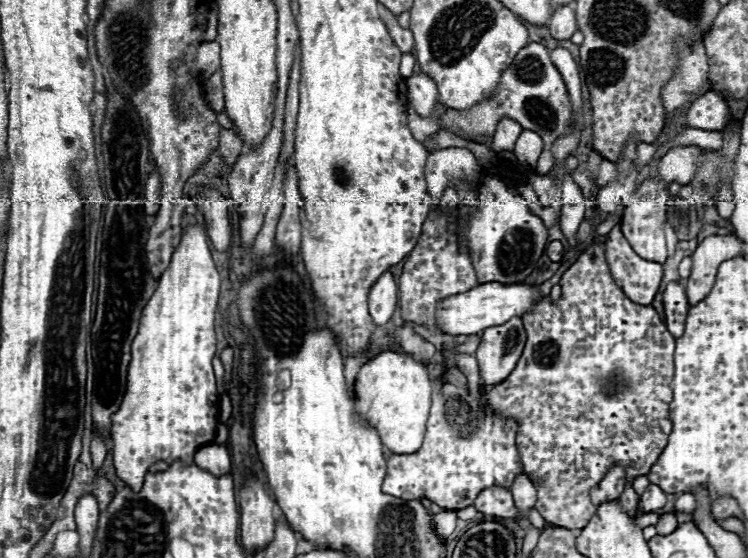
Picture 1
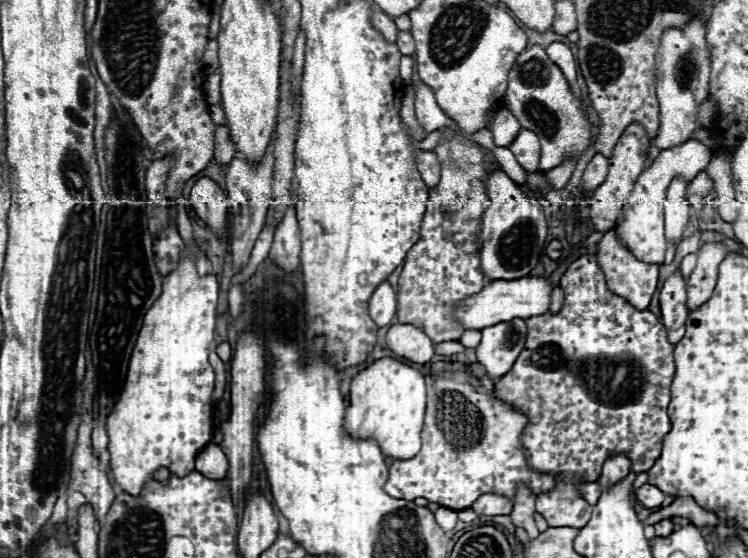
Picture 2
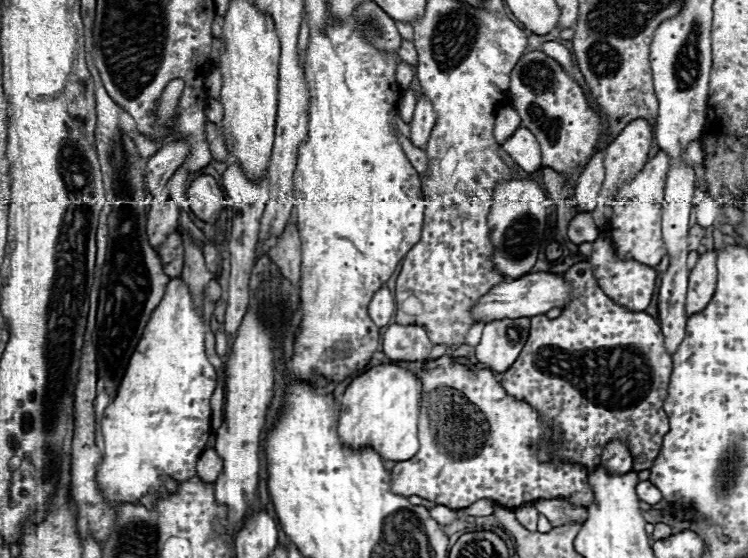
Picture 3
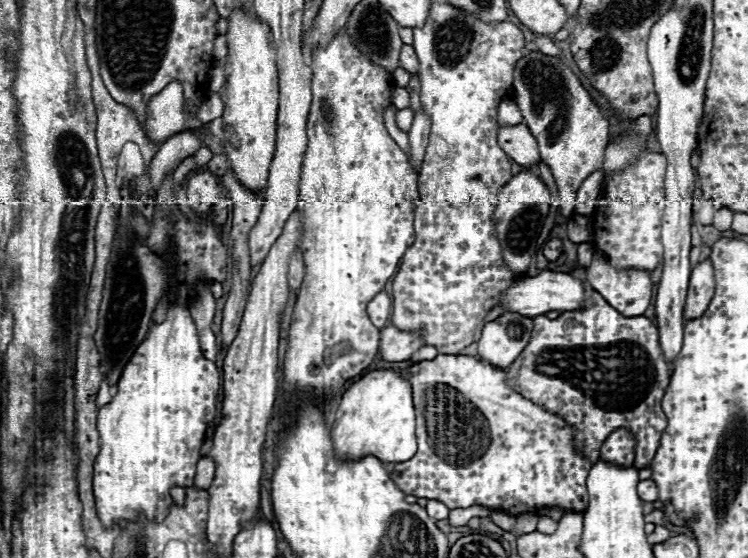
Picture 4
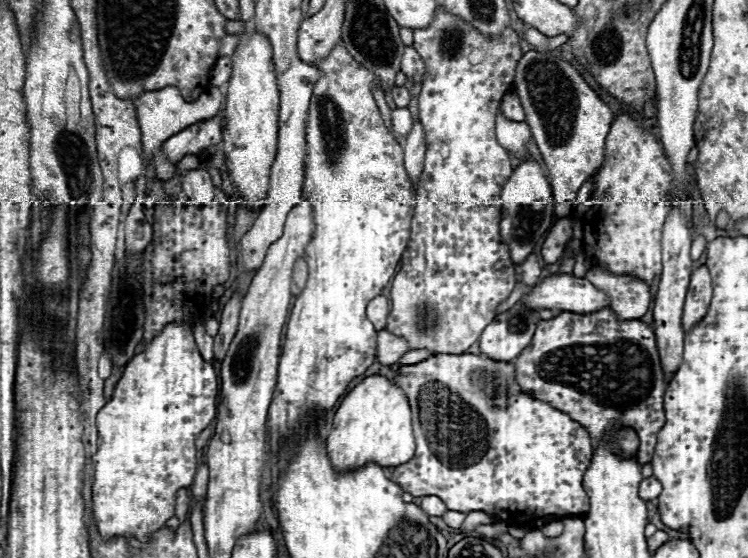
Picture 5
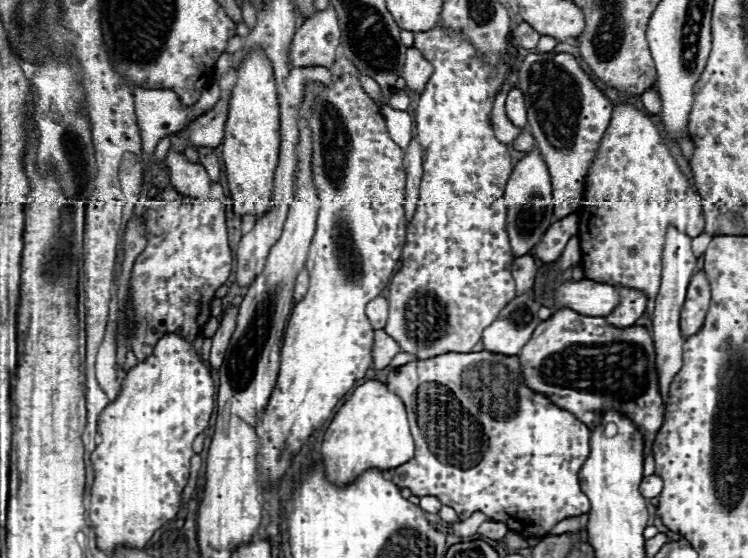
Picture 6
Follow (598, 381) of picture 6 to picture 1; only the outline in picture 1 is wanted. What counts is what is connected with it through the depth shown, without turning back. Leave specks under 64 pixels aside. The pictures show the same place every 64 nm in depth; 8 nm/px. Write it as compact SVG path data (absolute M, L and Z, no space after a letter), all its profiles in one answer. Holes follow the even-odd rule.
M594 238L594 242L578 256L578 260L562 274L560 280L562 286L562 296L552 302L550 296L544 296L534 310L526 312L522 316L526 334L528 334L528 342L524 346L524 354L518 360L514 372L498 386L494 386L488 392L488 404L492 406L492 410L496 412L498 418L502 420L512 420L518 424L518 434L516 434L516 446L518 446L518 454L520 454L520 462L524 466L524 472L536 482L536 490L538 490L538 500L536 500L536 510L544 516L544 520L548 524L560 526L560 528L568 528L568 530L582 530L590 518L596 514L598 506L592 504L590 492L592 488L596 488L600 484L600 480L606 476L606 472L612 466L622 466L622 468L632 468L632 476L628 476L630 480L634 480L636 476L646 476L650 472L650 468L656 464L658 456L662 454L668 436L672 432L672 422L668 416L668 404L672 402L672 388L670 388L670 378L674 374L674 336L668 332L666 324L662 322L662 318L658 316L658 312L652 306L642 306L632 302L622 288L614 282L610 266L606 262L606 238ZM648 364L648 368L654 370L654 374L650 378L642 376L642 368Z

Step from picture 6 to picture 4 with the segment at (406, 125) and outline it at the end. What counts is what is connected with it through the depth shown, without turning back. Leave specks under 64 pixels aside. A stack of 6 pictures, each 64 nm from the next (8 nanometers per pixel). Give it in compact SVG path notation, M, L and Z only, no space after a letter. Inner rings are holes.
M404 108L404 110L398 110L398 112L396 112L396 122L398 122L398 126L400 126L404 132L410 130L412 116L414 116L414 112L412 112L410 108Z

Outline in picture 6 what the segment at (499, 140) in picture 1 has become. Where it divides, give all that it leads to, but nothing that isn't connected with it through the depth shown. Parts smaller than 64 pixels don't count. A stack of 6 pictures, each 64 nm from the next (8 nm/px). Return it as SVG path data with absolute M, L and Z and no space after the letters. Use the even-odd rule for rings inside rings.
M510 90L506 98L506 116L516 124L516 126L526 126L526 108L524 108L524 98L520 90Z

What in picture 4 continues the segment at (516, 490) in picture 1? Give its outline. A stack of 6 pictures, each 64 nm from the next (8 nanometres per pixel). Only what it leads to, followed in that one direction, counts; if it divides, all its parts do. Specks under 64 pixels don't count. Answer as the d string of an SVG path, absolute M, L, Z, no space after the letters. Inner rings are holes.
M536 512L520 514L520 518L516 522L516 532L534 532L536 530L536 522L538 522L538 514Z

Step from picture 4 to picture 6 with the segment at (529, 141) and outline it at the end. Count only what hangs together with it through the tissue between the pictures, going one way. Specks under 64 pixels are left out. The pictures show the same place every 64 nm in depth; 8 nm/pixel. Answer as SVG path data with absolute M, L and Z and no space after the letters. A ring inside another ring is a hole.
M516 72L510 74L510 78L506 80L506 86L502 86L496 102L494 102L494 110L492 110L492 124L494 124L494 130L496 130L496 138L506 144L506 146L512 146L514 140L522 134L522 128L514 126L508 118L506 118L506 112L504 112L504 102L506 102L506 94L514 88L516 84Z

